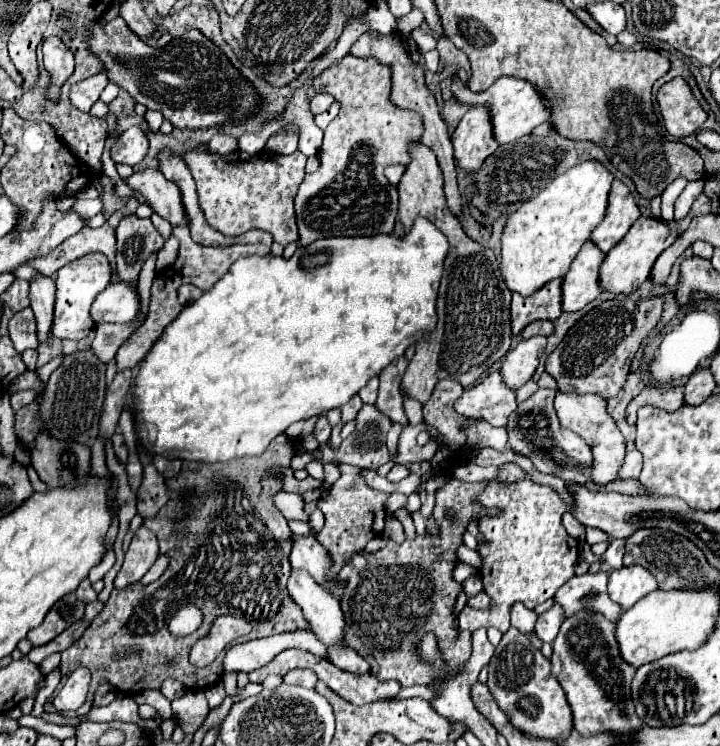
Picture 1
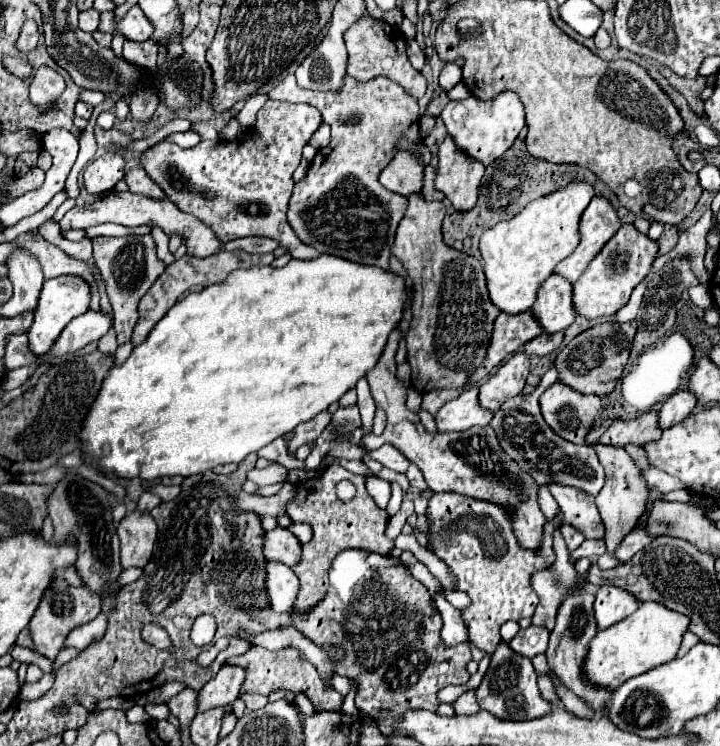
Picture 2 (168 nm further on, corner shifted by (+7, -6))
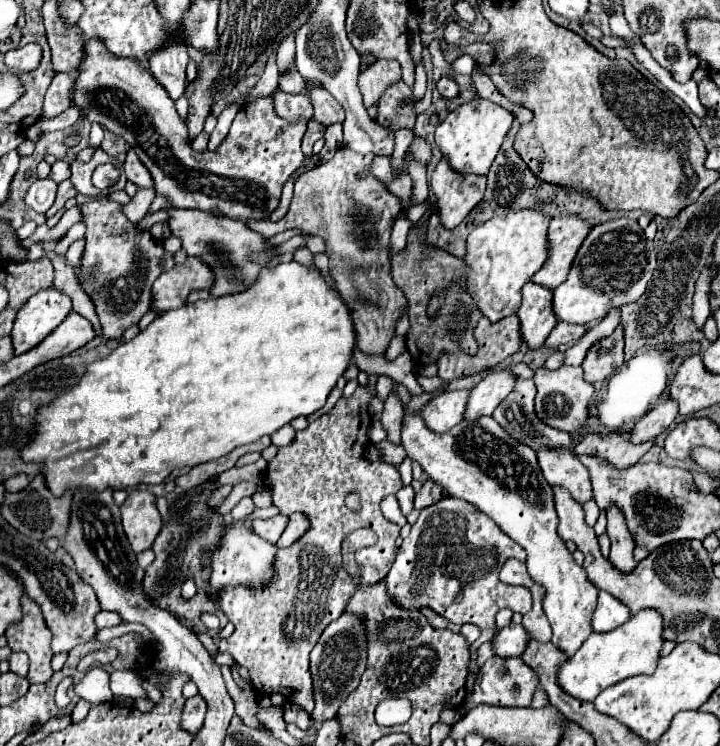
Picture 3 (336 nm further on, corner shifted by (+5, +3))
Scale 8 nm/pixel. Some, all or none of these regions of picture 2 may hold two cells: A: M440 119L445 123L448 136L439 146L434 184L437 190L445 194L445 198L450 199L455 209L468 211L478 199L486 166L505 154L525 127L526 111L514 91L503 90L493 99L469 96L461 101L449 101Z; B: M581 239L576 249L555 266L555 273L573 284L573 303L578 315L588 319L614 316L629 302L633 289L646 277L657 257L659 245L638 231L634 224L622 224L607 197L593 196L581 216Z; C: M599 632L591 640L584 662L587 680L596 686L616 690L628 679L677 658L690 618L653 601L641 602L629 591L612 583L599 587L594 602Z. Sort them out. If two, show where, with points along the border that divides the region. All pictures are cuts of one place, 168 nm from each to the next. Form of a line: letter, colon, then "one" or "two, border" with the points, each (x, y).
A: two, border (449, 135), (460, 150), (474, 157), (485, 166)
B: two, border (622, 224), (588, 263), (573, 284)
C: two, border (642, 602), (633, 612), (620, 621), (599, 630)

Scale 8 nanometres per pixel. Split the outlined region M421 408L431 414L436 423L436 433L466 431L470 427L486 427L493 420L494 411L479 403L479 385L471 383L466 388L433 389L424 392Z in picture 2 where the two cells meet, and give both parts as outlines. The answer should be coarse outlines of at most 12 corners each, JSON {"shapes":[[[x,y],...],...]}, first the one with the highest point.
{"shapes":[[[471,383],[435,414],[436,433],[486,427],[494,411]],[[461,390],[424,392],[420,409],[435,418],[441,406],[456,399]]]}

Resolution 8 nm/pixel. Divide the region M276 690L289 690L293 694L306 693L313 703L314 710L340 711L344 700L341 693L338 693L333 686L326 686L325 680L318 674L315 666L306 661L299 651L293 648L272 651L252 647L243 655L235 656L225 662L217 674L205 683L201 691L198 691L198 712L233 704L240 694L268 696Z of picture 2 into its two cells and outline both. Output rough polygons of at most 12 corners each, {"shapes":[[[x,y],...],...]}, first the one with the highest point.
{"shapes":[[[252,647],[229,660],[246,667],[240,694],[289,690],[314,710],[340,711],[326,686],[299,651]],[[225,662],[198,691],[198,712],[233,704],[246,667]]]}

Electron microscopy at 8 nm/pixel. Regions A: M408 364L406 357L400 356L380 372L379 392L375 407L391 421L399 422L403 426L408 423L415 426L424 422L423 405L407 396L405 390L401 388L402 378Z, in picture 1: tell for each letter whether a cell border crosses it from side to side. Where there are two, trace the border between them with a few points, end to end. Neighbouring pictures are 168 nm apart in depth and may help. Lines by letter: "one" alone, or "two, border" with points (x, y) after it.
A: two, border (401, 388), (399, 392), (402, 398), (402, 406), (409, 422)

